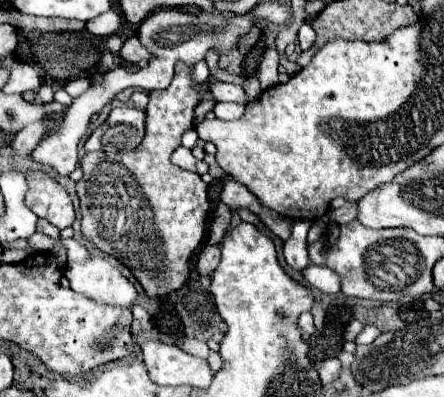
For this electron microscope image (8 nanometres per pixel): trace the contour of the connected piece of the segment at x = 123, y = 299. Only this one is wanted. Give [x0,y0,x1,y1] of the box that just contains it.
[65,257,137,307]

